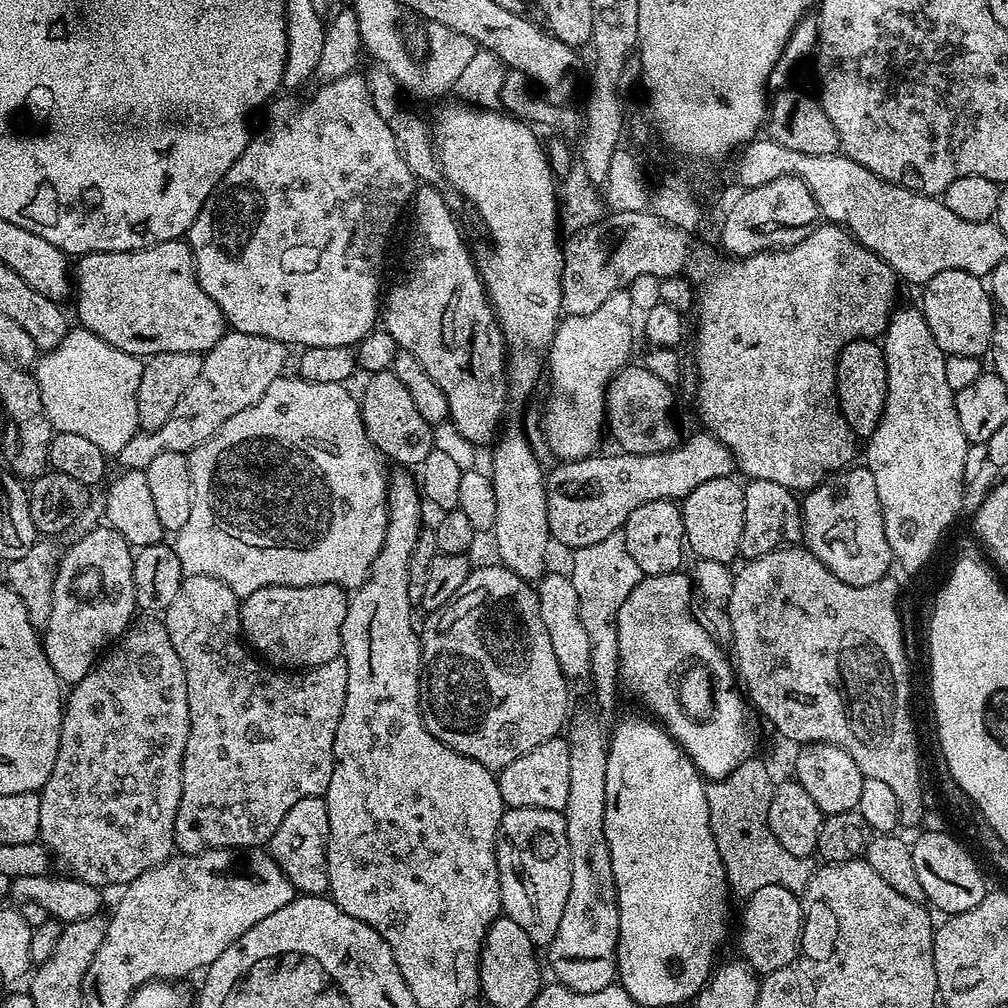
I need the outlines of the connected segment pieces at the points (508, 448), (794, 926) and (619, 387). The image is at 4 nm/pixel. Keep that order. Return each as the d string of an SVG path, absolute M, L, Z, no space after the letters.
M512 424L508 429L505 427L499 433L495 441L496 449L492 452L492 470L490 477L492 480L494 502L496 503L496 513L490 529L490 537L496 543L495 559L504 567L509 568L518 578L529 582L539 581L546 571L544 559L548 556L548 544L550 537L548 534L548 515L546 514L546 483L545 469L540 469L540 460L536 457L536 452L532 449L530 441L524 437L524 432L518 425Z
M762 886L762 890L747 897L745 904L743 959L748 967L757 974L789 967L800 952L801 897L782 886Z
M629 362L608 383L608 395L604 398L606 428L621 445L623 451L639 456L647 452L665 452L678 443L676 424L672 421L673 389L662 378L646 370L643 363Z

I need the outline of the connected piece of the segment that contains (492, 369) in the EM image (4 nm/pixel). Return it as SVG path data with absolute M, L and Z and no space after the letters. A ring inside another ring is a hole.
M421 185L415 192L412 203L412 211L414 210L414 226L412 228L412 238L408 244L408 256L410 258L406 272L402 278L391 288L389 294L387 291L384 302L382 318L386 320L384 324L385 331L396 340L397 345L405 352L412 353L422 364L423 369L430 374L434 382L441 386L443 394L446 396L448 404L449 419L458 429L459 433L468 440L469 443L483 446L484 443L491 443L499 428L500 420L506 408L507 398L507 345L504 342L504 332L501 330L500 324L497 322L496 313L490 304L487 292L484 289L483 277L480 275L479 267L472 260L472 256L464 242L464 238L460 232L460 228L449 208L445 198L442 196L443 191L437 187L430 185Z

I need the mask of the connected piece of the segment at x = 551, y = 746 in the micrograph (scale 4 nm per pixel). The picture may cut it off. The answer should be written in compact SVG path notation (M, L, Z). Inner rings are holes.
M563 735L550 738L534 750L514 758L510 766L499 769L500 793L505 809L541 808L563 812L566 798L570 798L570 746Z

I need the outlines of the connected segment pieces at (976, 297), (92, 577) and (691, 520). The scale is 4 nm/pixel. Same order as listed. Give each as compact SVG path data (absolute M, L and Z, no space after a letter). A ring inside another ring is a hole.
M942 270L923 285L922 292L922 311L926 326L930 326L930 334L934 334L934 342L938 342L945 356L966 354L983 357L988 352L992 337L994 305L981 277L966 270Z
M107 526L94 527L77 537L65 552L63 549L59 553L52 581L50 622L42 630L46 662L50 662L50 670L58 674L61 685L64 686L71 686L86 678L86 674L92 669L101 653L120 639L120 635L127 630L138 612L132 573L134 559L132 545L126 542L126 538L122 538L122 534Z
M732 476L710 478L708 482L702 482L702 486L694 486L694 490L690 490L690 494L684 497L680 504L680 513L684 523L684 539L691 555L693 552L693 557L731 565L733 563L732 559L737 559L740 556L743 507L744 484L741 481L736 481L736 478Z

